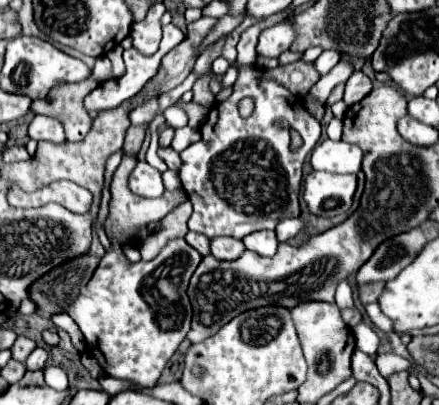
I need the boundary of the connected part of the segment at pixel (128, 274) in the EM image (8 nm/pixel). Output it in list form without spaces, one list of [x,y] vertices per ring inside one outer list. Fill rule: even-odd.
[[[110,235],[108,239],[110,249],[100,259],[92,279],[68,307],[68,315],[80,327],[86,343],[96,343],[91,351],[104,373],[130,379],[142,387],[154,387],[166,361],[190,331],[192,307],[186,287],[202,255],[184,239],[172,239],[156,259],[130,263],[120,243]],[[176,267],[180,267],[182,273],[172,277],[170,273]]]

